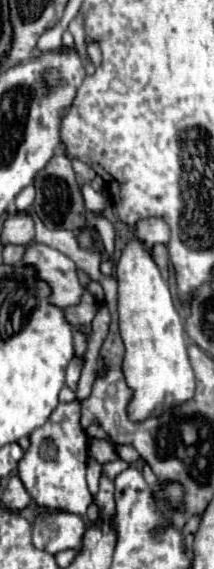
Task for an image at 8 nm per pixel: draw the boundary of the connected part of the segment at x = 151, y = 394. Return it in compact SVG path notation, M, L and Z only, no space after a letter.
M131 239L121 251L115 275L119 283L119 329L125 343L123 373L133 389L129 417L143 421L189 401L195 395L195 377L187 357L181 315L173 305L167 281L151 257L151 247L141 239Z

